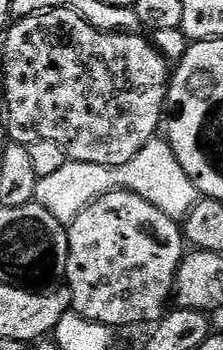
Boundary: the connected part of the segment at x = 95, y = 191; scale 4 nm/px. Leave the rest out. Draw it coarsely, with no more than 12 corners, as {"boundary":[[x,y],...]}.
{"boundary":[[165,136],[120,167],[67,160],[34,201],[69,223],[116,189],[186,218],[200,199]]}

